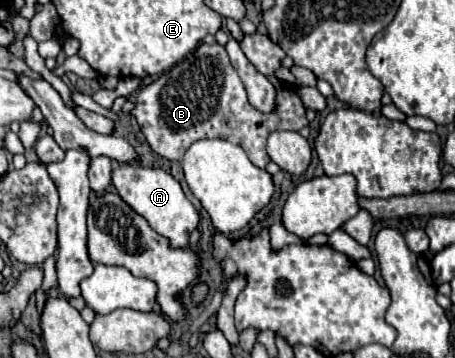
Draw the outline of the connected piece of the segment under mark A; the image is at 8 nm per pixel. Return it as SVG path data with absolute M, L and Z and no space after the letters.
M119 165L113 171L113 185L117 187L117 193L127 201L141 217L147 219L147 223L163 237L169 239L173 249L187 247L191 231L199 223L199 213L195 211L193 203L185 197L181 191L181 185L163 169L153 167L141 167L141 165Z

